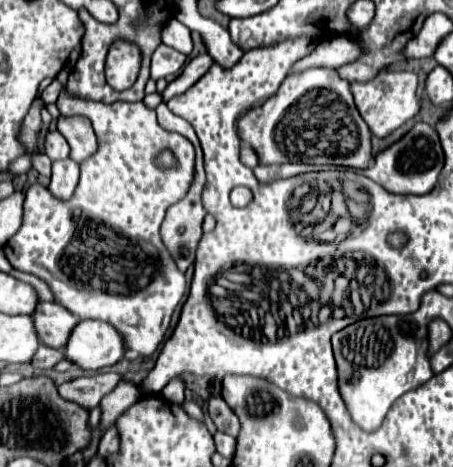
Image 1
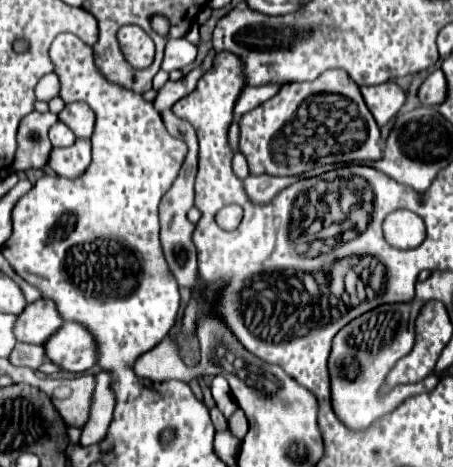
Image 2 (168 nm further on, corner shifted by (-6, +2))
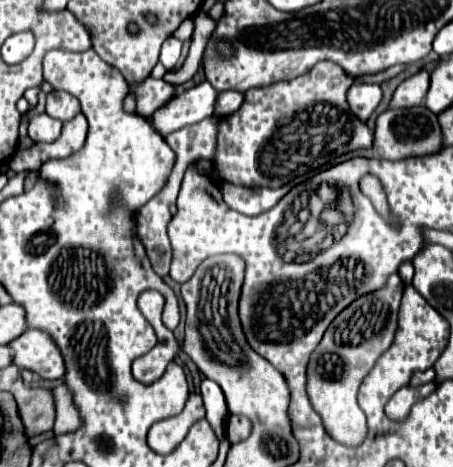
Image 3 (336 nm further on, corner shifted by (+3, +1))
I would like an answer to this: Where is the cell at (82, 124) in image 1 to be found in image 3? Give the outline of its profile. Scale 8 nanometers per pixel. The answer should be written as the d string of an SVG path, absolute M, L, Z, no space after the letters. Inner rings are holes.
M52 91L48 93L46 113L58 117L60 121L70 121L72 117L76 117L76 113L80 113L80 103L66 91Z

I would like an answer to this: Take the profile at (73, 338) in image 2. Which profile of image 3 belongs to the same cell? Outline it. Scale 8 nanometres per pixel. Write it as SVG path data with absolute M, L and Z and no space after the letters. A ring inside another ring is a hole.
M28 329L10 341L8 347L12 349L12 363L16 367L38 373L42 379L64 377L64 361L56 345L48 339L48 333Z

